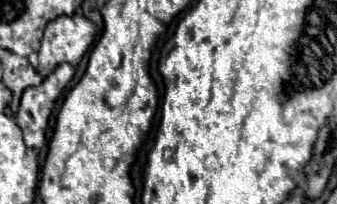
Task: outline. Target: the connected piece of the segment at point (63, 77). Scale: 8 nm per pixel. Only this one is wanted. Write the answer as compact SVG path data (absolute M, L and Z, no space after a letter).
M64 63L52 71L38 87L28 87L22 95L20 109L16 113L16 123L24 133L24 143L28 147L40 149L44 145L44 127L48 127L50 113L58 95L64 91L74 75L74 67Z

